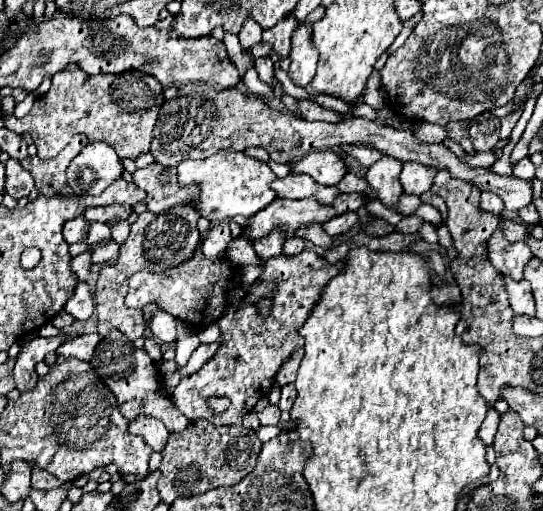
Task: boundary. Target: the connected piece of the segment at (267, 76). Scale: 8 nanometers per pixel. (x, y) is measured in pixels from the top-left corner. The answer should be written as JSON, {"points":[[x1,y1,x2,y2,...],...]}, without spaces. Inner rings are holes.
{"points":[[257,58,257,60,255,60,255,70,257,70,261,82,265,82,267,86,273,84,273,80,275,80,273,60,269,60,269,58]]}

